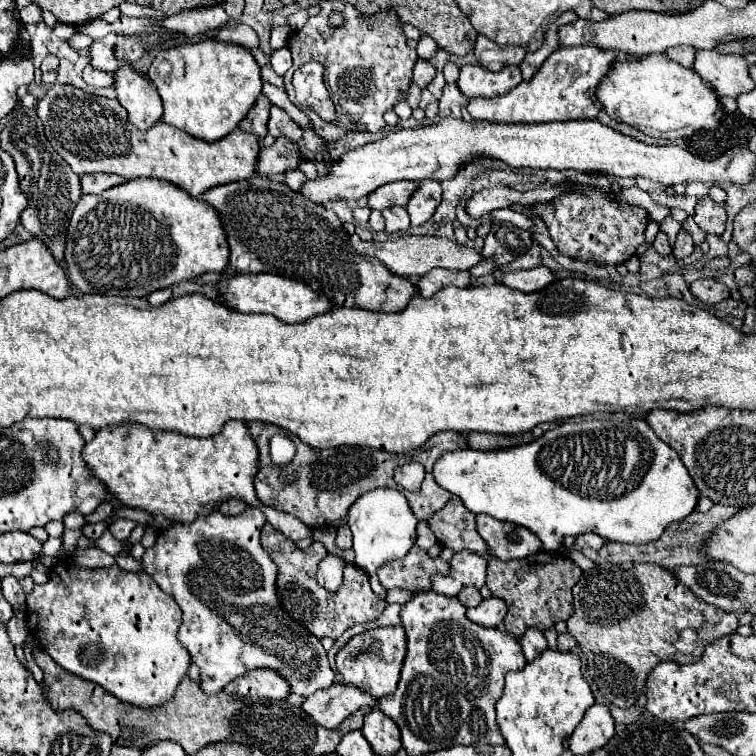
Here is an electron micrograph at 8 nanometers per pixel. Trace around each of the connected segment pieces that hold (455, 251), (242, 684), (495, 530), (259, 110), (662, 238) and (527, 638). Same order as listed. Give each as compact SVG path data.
M358 234L350 236L350 244L358 254L364 256L374 256L380 262L384 262L388 266L390 272L398 274L398 276L422 276L426 272L430 272L432 268L446 268L446 270L470 270L474 266L478 266L482 262L482 254L476 252L474 248L462 246L458 242L446 240L446 238L430 238L430 236L402 236L396 240L388 240L388 242L364 242L358 238Z
M258 668L254 672L246 672L224 686L226 694L238 696L256 696L256 698L278 698L286 700L292 694L290 684L272 668Z
M476 516L478 534L486 540L492 556L500 560L526 558L540 552L542 542L528 528L518 528L518 524L500 522L492 516Z
M260 94L258 100L256 100L256 104L254 104L254 106L250 108L250 112L246 114L246 118L240 122L240 128L242 128L244 132L256 134L258 138L264 138L264 136L268 134L266 124L268 124L270 106L272 106L270 100L268 100L264 94Z
M662 230L656 234L656 238L654 238L652 246L654 246L654 248L656 248L656 252L658 252L658 254L662 254L662 256L670 256L670 254L672 254L672 246L668 244L668 236L666 236Z
M528 628L526 634L520 638L520 644L522 644L522 650L524 650L524 656L528 662L536 660L548 646L546 646L546 638L540 630L534 630L534 628Z

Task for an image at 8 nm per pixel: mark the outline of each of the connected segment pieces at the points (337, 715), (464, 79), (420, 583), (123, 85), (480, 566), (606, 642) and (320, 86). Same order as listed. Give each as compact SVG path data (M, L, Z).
M332 684L330 688L318 690L312 696L306 698L302 708L324 728L334 730L344 718L348 718L352 712L356 712L362 706L374 708L378 700L364 694L360 688L354 688L350 684Z
M480 64L476 66L462 66L460 68L460 78L458 78L458 88L468 96L468 98L492 98L498 94L508 92L516 84L522 82L518 66L508 66L500 72L492 72L488 68L482 68Z
M414 546L404 558L384 564L384 566L378 570L378 578L380 578L380 584L382 584L384 588L430 590L430 578L432 578L436 572L446 574L446 572L448 572L448 562L444 562L442 558L430 558L424 550L420 550L418 546Z
M132 66L120 68L114 76L116 98L126 108L128 120L138 130L148 130L162 120L162 100L148 78L138 74Z
M456 552L450 560L450 572L446 576L436 576L432 590L438 594L456 596L466 586L482 588L484 578L486 578L484 558L468 552Z
M596 564L574 590L576 614L566 622L586 656L586 668L600 692L618 708L630 708L644 692L648 674L666 660L694 662L704 646L738 630L736 614L698 600L678 578L654 564Z
M308 62L294 72L292 84L296 90L296 100L300 106L316 112L326 122L338 122L338 112L328 96L328 90L322 82L322 64Z

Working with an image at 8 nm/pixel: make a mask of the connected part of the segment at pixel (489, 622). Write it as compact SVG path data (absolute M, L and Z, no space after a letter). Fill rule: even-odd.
M488 598L488 600L482 600L480 606L476 608L468 608L466 610L466 616L480 624L480 626L488 626L488 628L498 628L502 622L504 622L504 616L506 616L506 604L504 600L500 598Z

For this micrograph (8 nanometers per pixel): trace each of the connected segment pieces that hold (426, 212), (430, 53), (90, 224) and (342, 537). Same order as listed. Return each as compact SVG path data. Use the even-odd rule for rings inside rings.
M436 180L420 182L420 188L414 192L414 196L410 198L410 202L406 206L412 226L420 226L426 220L430 220L440 202L442 202L440 182L436 182Z
M422 34L422 36L420 36L418 46L416 46L416 52L418 52L418 56L420 56L420 58L430 60L430 58L434 58L434 56L436 56L436 52L438 52L438 50L440 50L440 48L434 44L434 40L432 40L430 36L426 36L426 34Z
M138 178L106 192L86 194L80 198L68 226L64 260L66 272L70 268L70 282L84 294L144 298L154 290L168 288L182 280L194 280L206 272L226 270L228 254L226 236L214 208L202 204L198 198L188 196L184 190L170 182Z
M340 526L340 528L338 528L336 546L342 548L342 550L350 550L350 548L352 548L352 532L350 532L348 526Z

